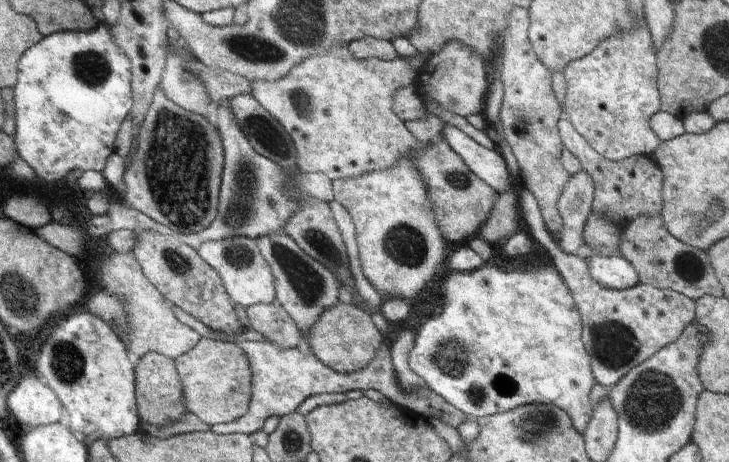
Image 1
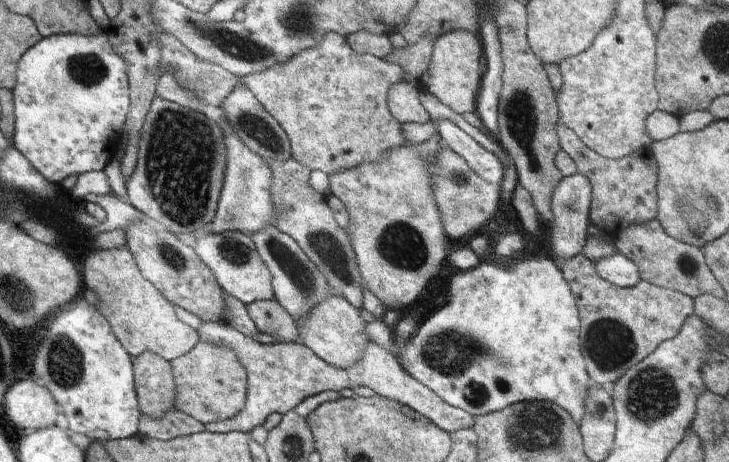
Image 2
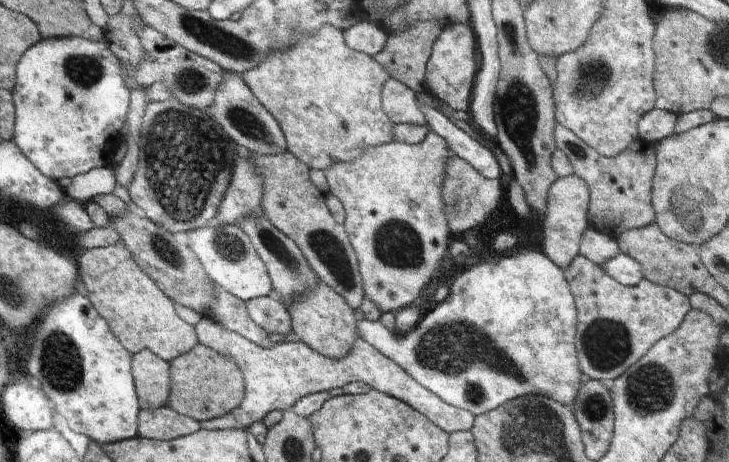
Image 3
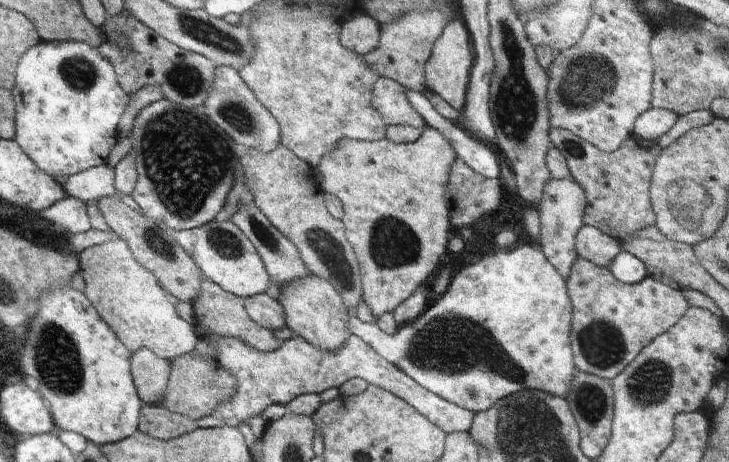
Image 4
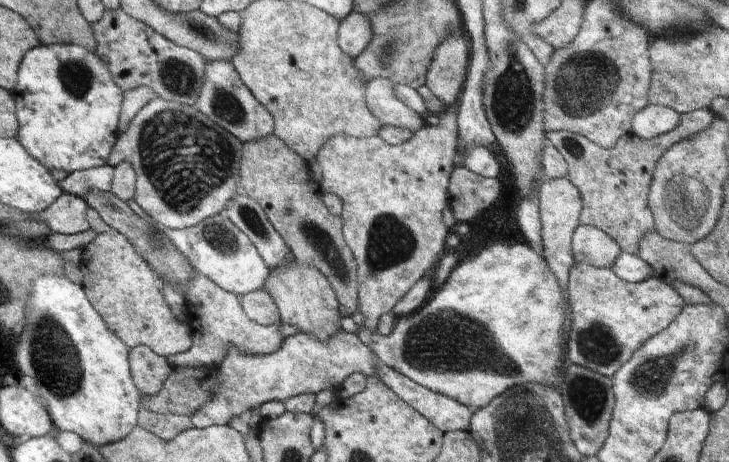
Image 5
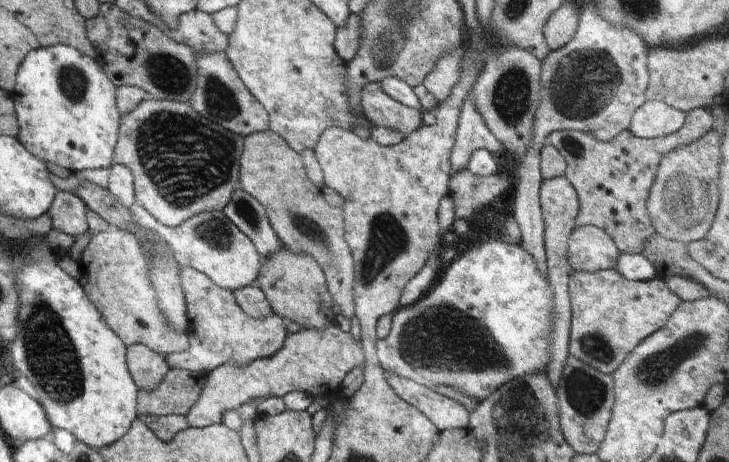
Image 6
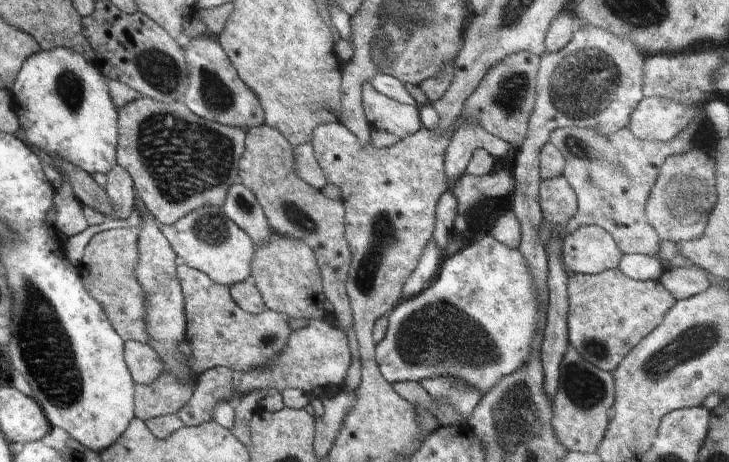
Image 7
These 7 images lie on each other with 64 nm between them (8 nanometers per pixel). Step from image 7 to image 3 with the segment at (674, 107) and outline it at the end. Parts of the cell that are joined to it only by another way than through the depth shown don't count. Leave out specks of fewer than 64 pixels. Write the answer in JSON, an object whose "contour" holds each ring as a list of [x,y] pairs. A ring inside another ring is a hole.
{"contour":[[[649,110],[638,121],[639,138],[647,143],[661,141],[674,133],[677,117],[674,113],[662,110]]]}

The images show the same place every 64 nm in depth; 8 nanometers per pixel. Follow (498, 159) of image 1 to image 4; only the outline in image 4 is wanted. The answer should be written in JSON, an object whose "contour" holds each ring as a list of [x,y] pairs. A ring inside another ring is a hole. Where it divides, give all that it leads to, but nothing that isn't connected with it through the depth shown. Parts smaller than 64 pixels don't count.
{"contour":[[[410,89],[406,90],[406,96],[410,104],[418,111],[428,127],[442,133],[449,140],[454,149],[456,158],[461,159],[473,171],[489,179],[500,179],[500,166],[496,161],[495,151],[492,145],[477,141],[467,135],[462,126],[440,115],[423,93]]]}

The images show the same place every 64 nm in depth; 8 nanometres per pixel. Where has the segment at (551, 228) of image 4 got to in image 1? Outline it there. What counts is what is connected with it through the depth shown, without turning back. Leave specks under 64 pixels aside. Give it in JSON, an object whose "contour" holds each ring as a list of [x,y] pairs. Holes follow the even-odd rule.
{"contour":[[[582,170],[574,174],[564,186],[556,210],[562,218],[562,230],[555,236],[557,244],[568,255],[576,255],[584,243],[584,228],[593,212],[594,182]]]}

